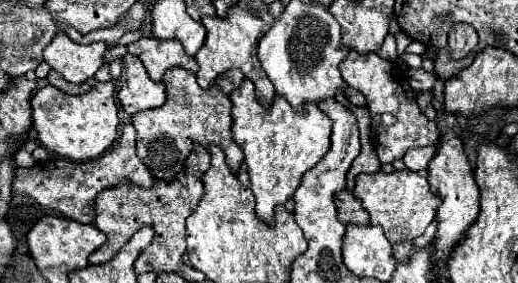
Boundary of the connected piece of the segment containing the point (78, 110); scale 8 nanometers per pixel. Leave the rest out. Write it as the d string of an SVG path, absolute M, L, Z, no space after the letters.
M96 82L90 92L82 96L70 96L54 86L44 86L32 96L32 118L38 132L38 140L50 152L70 160L92 160L102 156L118 134L118 108L114 102L114 84Z

